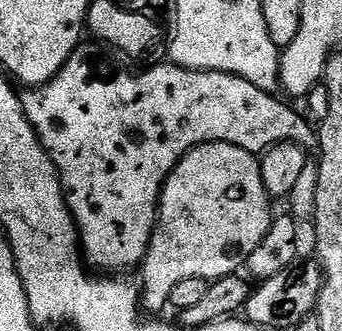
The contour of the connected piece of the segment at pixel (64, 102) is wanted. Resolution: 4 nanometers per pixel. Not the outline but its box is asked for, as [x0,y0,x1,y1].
[20,42,317,273]

